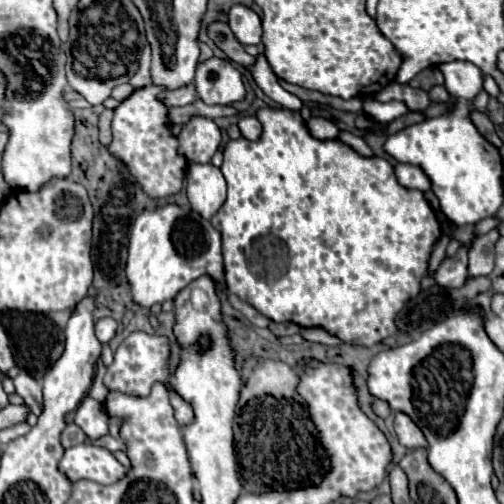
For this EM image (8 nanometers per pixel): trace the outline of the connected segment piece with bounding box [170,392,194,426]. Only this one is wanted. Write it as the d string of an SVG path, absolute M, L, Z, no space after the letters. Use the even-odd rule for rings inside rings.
M170 392L170 400L172 400L172 406L174 406L174 414L176 414L176 420L180 422L180 426L188 424L192 420L192 406L188 402L184 402L176 392Z

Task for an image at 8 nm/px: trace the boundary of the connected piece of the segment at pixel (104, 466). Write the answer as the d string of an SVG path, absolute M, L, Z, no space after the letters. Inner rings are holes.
M78 444L64 450L58 470L70 478L70 482L88 478L98 484L114 484L124 474L124 466L110 450L94 444Z

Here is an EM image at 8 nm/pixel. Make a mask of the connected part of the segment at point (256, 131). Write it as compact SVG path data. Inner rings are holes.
M242 116L238 122L238 128L240 128L242 136L248 140L258 140L260 132L262 132L262 126L256 116Z

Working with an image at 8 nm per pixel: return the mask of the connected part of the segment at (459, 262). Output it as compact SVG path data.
M460 248L454 256L450 256L450 258L446 258L440 266L438 266L438 270L436 270L436 274L434 274L434 278L436 278L436 282L440 284L440 286L446 286L446 288L460 288L466 280L468 280L468 256L466 256L466 248Z

